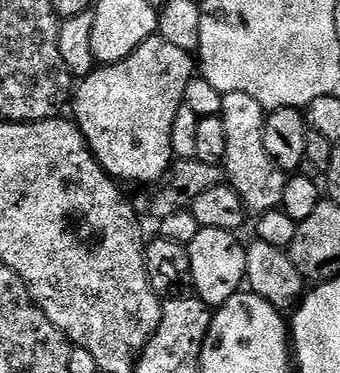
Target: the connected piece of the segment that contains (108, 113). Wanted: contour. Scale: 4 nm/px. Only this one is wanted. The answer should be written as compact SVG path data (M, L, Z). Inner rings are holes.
M154 36L139 44L139 48L135 48L135 52L131 52L131 56L125 60L110 66L98 65L93 73L76 83L75 97L72 99L73 110L77 113L75 121L87 140L89 150L110 178L121 184L160 183L168 175L175 158L171 148L171 124L175 124L175 112L179 112L183 105L187 84L194 76L194 55L183 48L175 48L175 44L169 44L160 36Z

